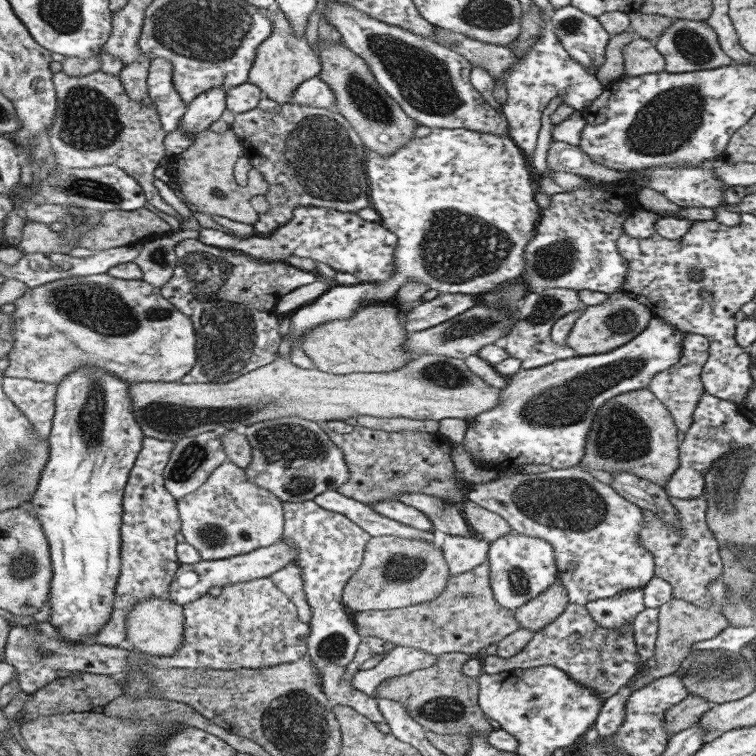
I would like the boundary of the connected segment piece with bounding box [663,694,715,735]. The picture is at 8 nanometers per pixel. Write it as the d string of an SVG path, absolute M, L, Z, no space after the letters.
M689 694L685 700L666 712L663 726L667 732L671 732L672 735L676 734L698 724L704 712L711 710L714 705L701 696Z

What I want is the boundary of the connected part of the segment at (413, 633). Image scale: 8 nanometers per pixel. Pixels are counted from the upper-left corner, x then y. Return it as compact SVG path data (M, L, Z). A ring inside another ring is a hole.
M486 562L468 572L450 576L442 594L434 600L404 608L356 612L354 623L361 637L377 636L396 647L418 648L434 656L454 652L471 656L520 629L515 612L494 598Z

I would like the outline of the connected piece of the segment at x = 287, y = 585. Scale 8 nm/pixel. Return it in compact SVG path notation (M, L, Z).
M292 563L269 577L276 588L279 588L297 606L299 619L309 624L312 620L313 610L305 593L302 568Z

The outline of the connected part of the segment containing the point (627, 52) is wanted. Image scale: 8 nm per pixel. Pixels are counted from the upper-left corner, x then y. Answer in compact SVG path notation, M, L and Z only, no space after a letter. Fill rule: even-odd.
M637 36L622 51L625 58L625 74L642 76L664 71L665 58L656 50L654 41Z

